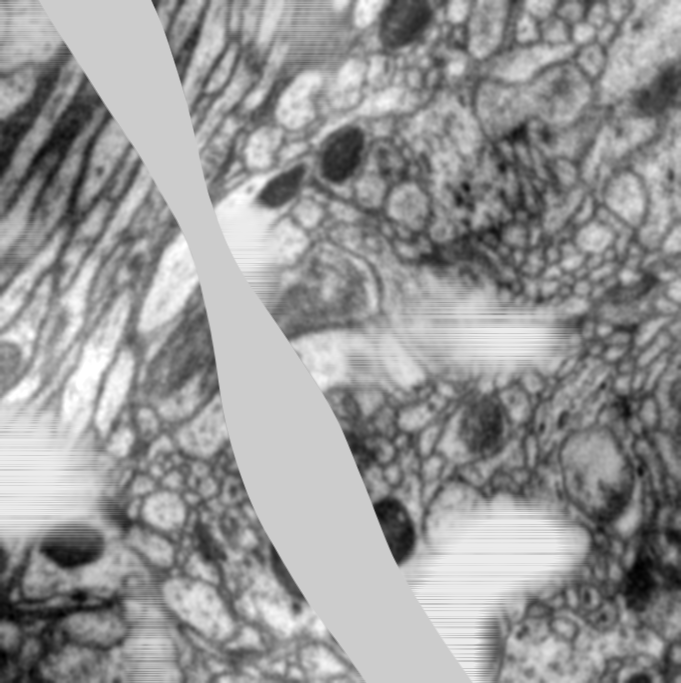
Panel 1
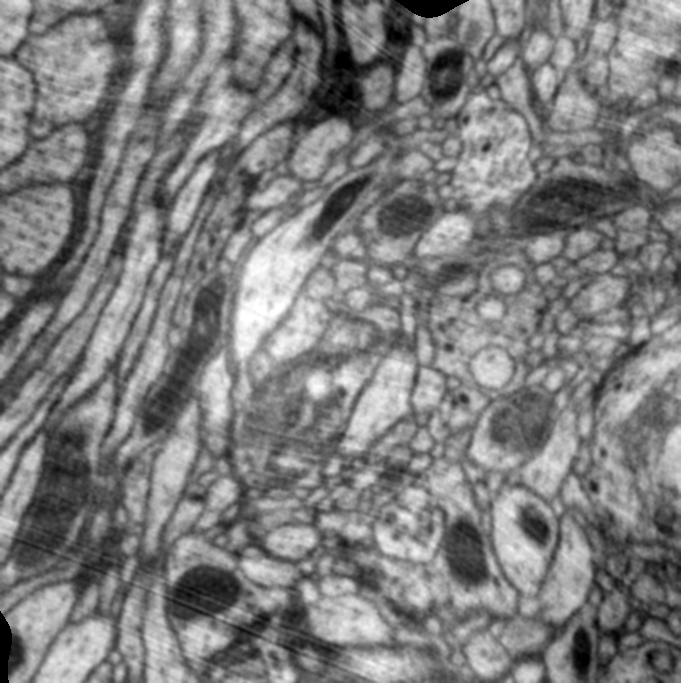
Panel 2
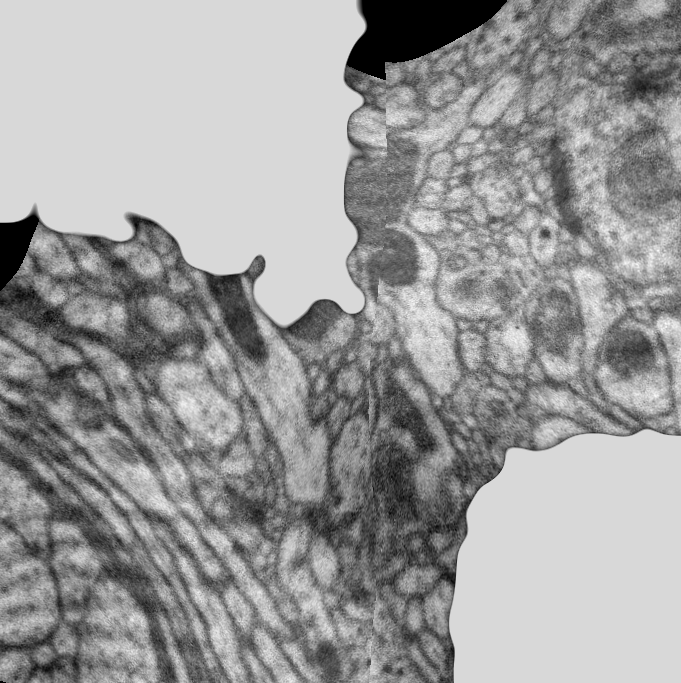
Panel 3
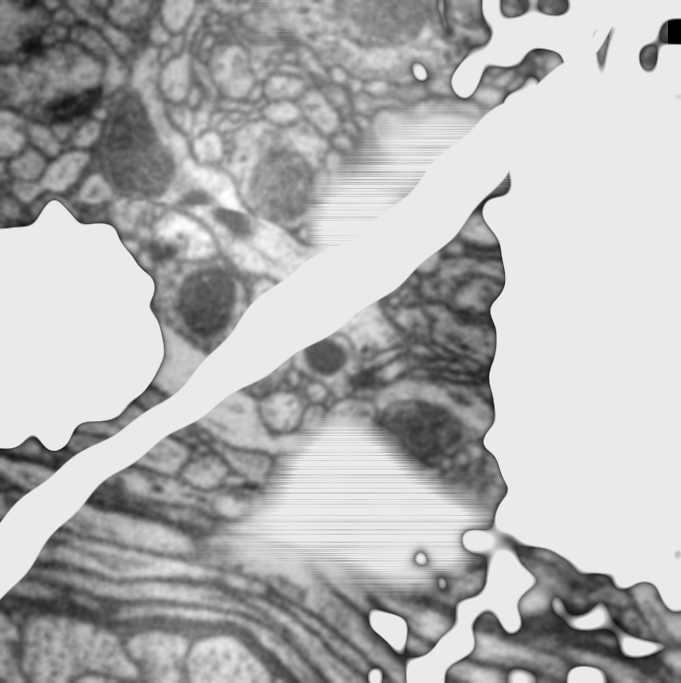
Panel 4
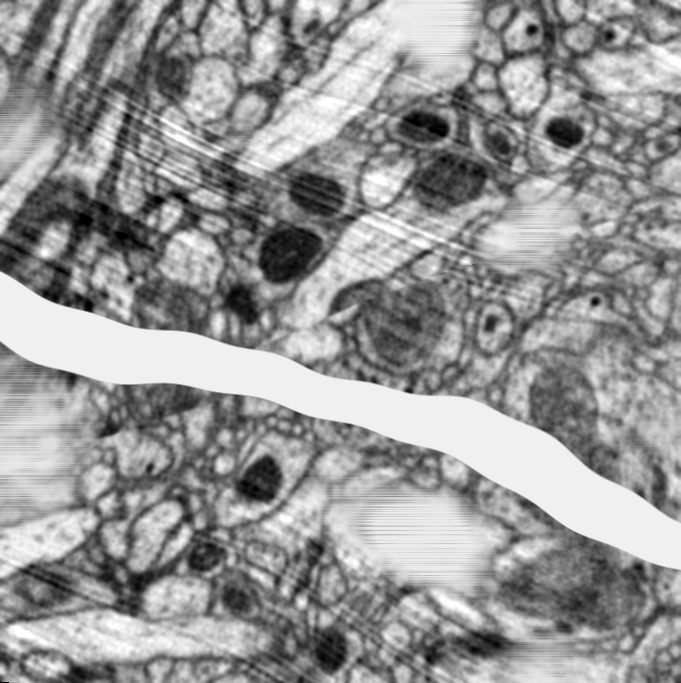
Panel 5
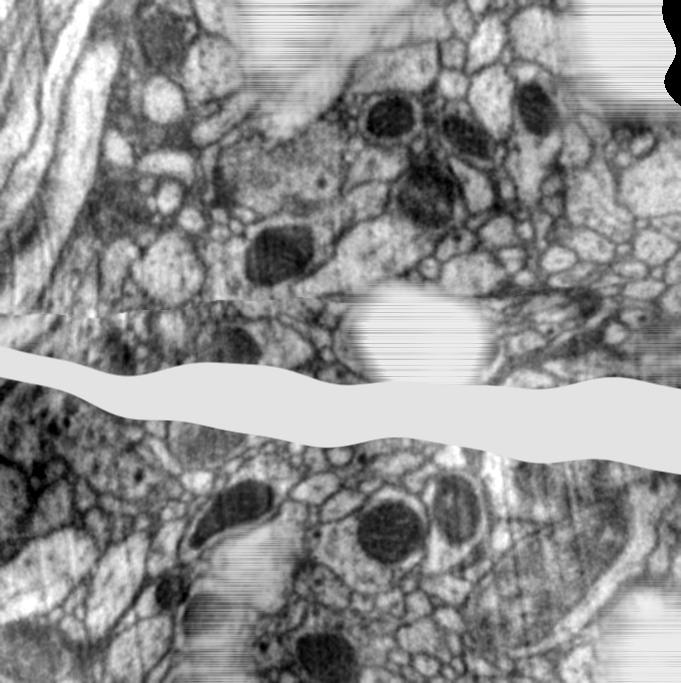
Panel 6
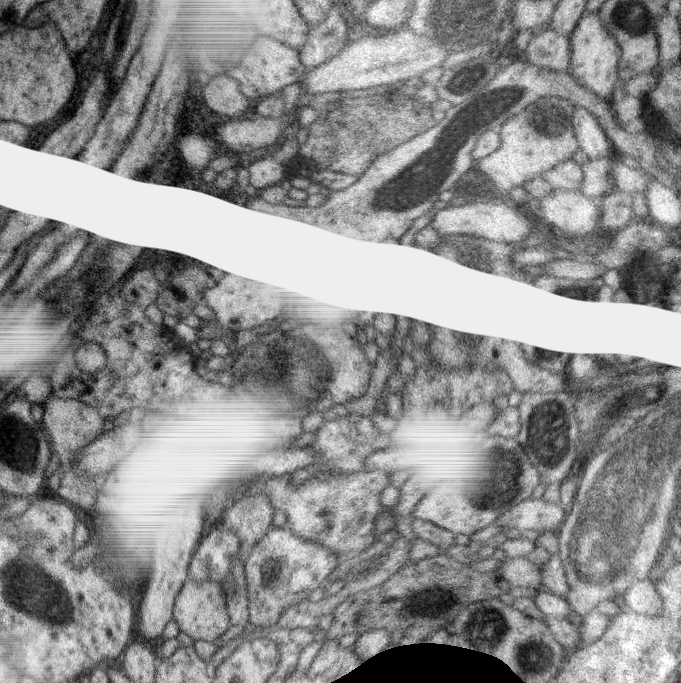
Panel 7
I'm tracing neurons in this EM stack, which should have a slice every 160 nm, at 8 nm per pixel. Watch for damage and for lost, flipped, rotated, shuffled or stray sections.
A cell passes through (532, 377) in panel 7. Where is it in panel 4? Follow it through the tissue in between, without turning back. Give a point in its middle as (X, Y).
(292, 188)

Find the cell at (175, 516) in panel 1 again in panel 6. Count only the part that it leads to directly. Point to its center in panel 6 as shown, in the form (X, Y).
(117, 583)

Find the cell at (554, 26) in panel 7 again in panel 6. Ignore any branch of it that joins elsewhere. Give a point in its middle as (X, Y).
(490, 36)

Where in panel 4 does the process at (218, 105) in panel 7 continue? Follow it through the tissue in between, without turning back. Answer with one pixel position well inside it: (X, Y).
(205, 474)

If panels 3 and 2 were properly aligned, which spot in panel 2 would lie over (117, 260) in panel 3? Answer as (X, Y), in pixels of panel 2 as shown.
(397, 45)

